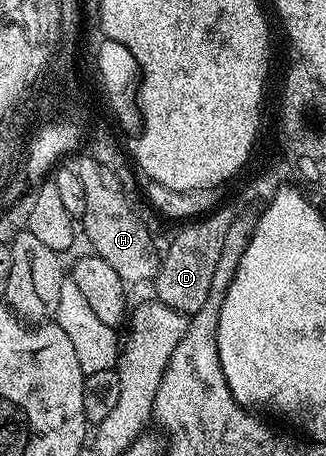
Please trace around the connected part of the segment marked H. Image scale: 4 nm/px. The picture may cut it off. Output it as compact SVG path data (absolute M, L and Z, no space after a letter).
M92 154L78 155L75 167L79 182L83 182L83 198L87 198L87 210L83 217L83 236L89 239L92 251L103 262L108 262L125 280L126 285L152 281L159 267L159 248L153 245L153 236L149 228L140 220L138 209L132 208L115 178Z

